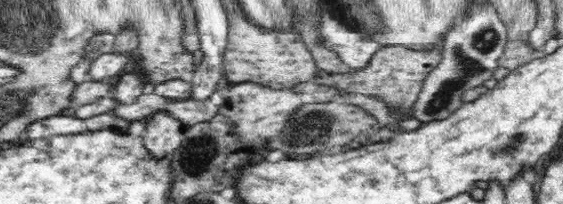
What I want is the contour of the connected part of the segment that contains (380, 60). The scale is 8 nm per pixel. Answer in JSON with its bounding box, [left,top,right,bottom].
[315,45,443,112]

